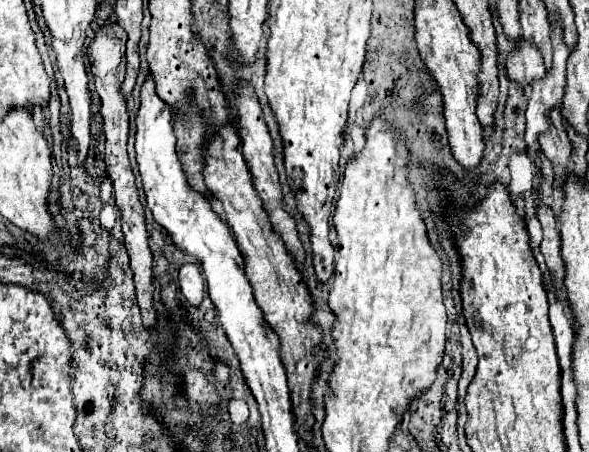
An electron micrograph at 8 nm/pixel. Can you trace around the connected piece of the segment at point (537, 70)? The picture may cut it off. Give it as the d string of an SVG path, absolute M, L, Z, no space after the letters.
M523 39L523 43L515 45L515 51L507 57L507 75L513 79L521 91L529 91L533 79L541 79L545 75L545 65L539 49Z

